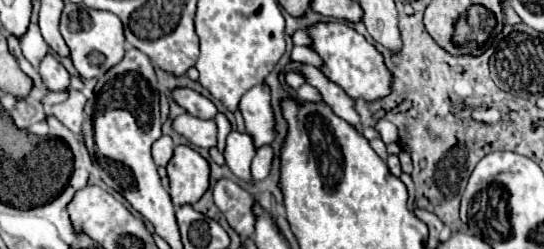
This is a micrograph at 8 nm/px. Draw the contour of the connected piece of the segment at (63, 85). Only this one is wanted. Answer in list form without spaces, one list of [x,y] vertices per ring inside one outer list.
[[[47,55],[43,59],[43,63],[39,67],[39,75],[49,91],[67,91],[69,89],[69,73],[53,55]]]

